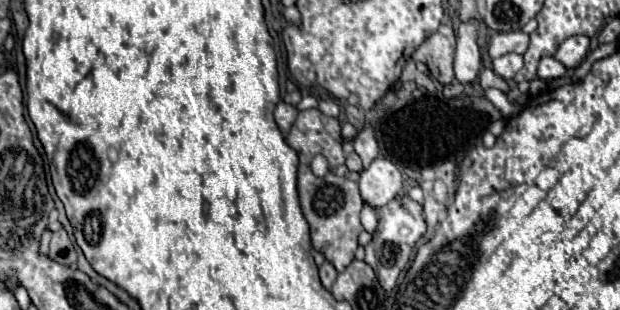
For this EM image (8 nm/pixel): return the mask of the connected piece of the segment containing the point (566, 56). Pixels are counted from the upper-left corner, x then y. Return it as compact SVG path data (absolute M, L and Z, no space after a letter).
M579 34L579 36L571 36L569 40L561 42L555 58L557 58L565 68L571 70L571 68L577 68L577 66L583 62L587 50L589 50L589 38L583 36L583 34Z

